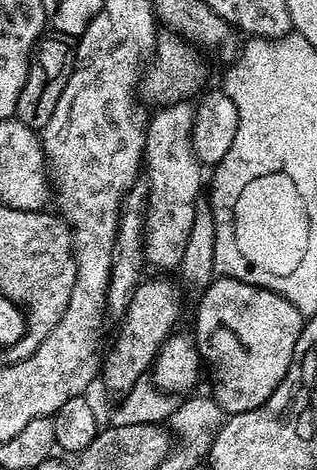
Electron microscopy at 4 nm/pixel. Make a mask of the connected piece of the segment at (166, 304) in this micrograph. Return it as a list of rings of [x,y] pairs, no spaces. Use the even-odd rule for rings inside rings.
[[[170,276],[154,277],[158,278],[147,277],[139,282],[132,292],[126,311],[120,316],[119,322],[122,323],[118,326],[118,335],[115,336],[110,351],[107,354],[105,351],[100,362],[100,382],[102,378],[103,384],[116,396],[126,395],[137,381],[147,377],[154,357],[175,329],[178,309],[182,306],[179,283]],[[170,278],[173,278],[175,283]]]

